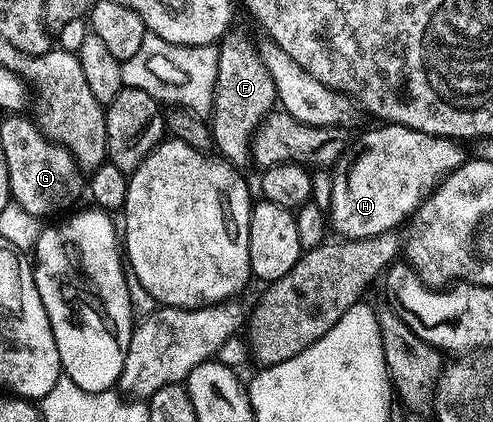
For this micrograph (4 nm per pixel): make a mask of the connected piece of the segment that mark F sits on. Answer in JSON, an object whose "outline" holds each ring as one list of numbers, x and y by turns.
{"outline":[[241,27,225,31,217,47,217,85,211,112,212,142,216,150,234,165,247,163,251,157,248,144,253,130,262,116,274,110,277,102,277,90,258,44,253,44,252,37]]}

